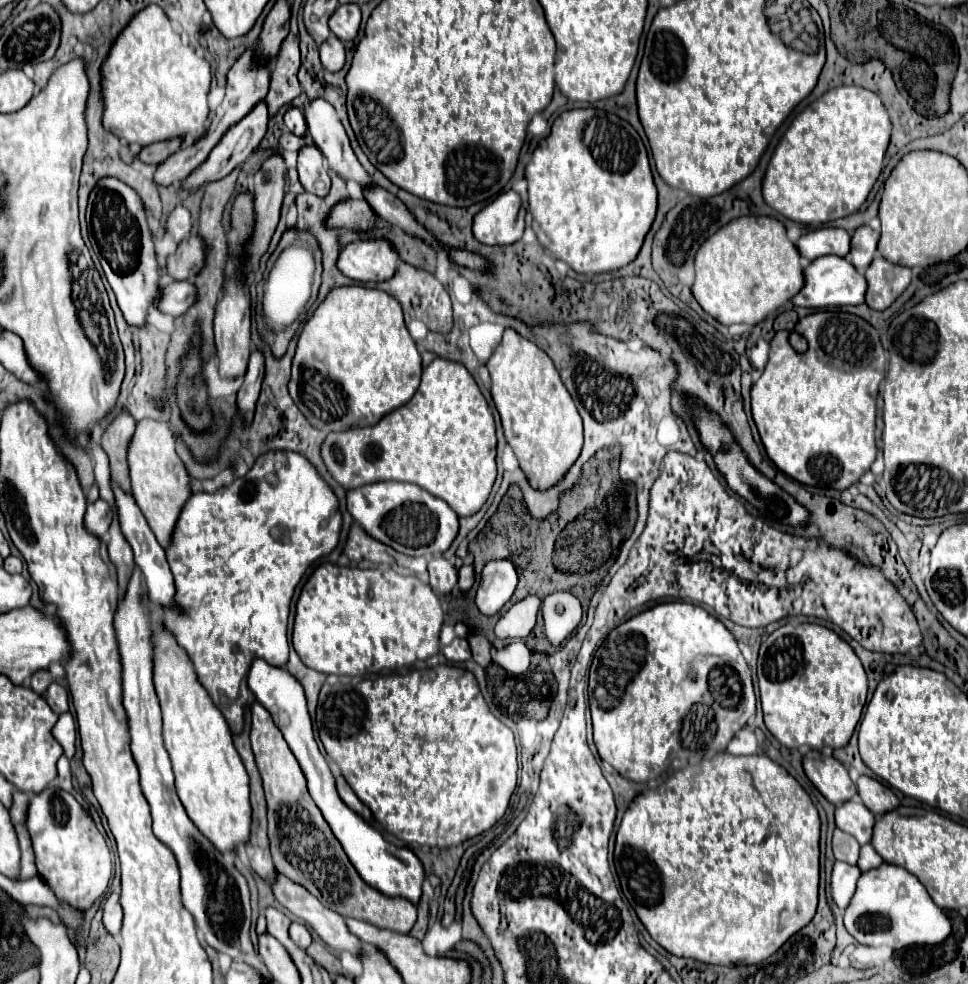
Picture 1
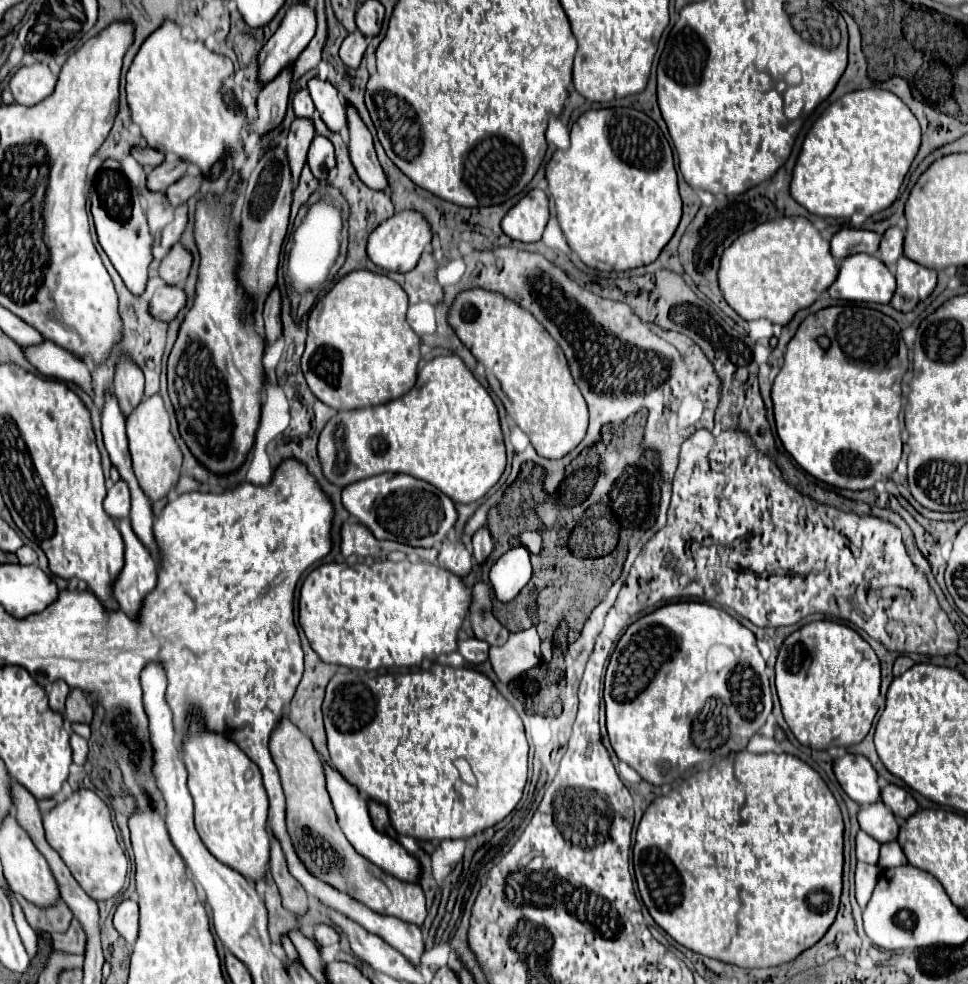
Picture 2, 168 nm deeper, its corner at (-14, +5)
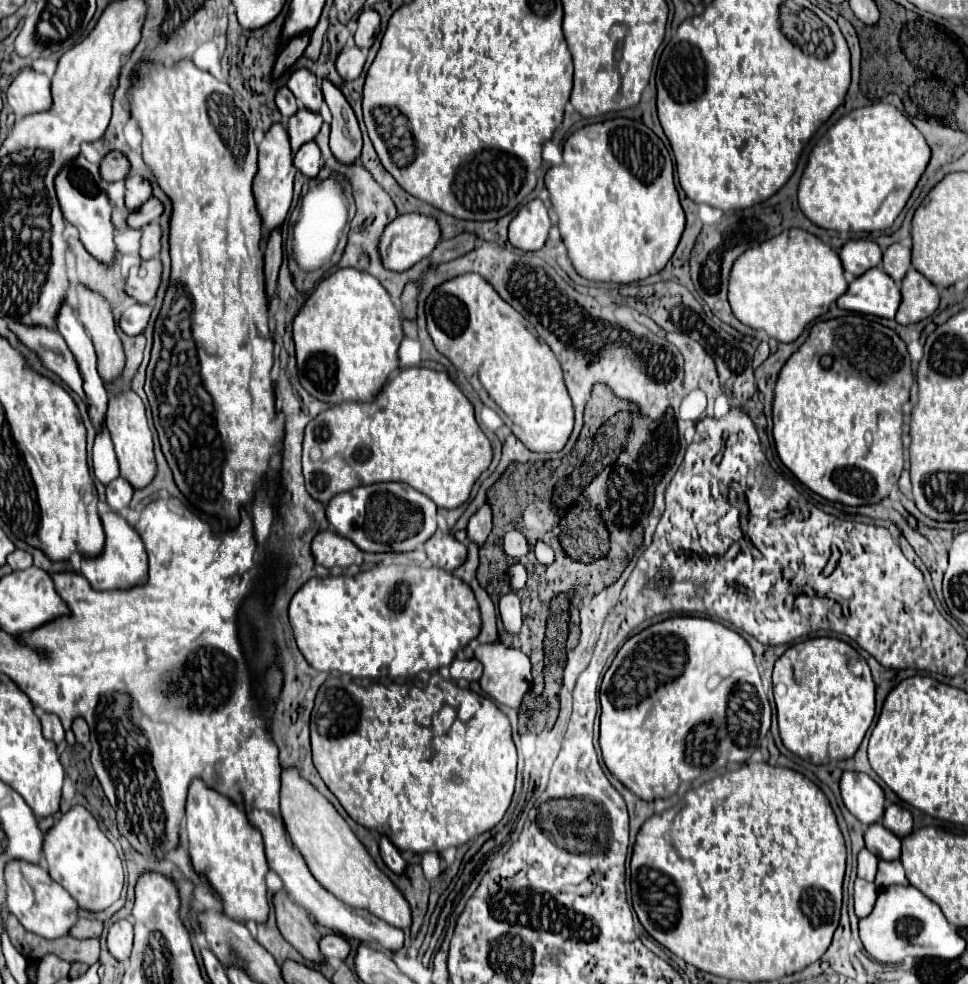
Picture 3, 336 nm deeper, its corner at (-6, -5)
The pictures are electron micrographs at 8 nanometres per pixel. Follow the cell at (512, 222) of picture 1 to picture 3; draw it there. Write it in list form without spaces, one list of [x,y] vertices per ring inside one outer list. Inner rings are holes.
[[[536,198],[530,200],[526,206],[520,208],[520,212],[514,216],[508,228],[508,240],[512,246],[534,252],[540,250],[548,238],[550,230],[550,218],[546,206]]]

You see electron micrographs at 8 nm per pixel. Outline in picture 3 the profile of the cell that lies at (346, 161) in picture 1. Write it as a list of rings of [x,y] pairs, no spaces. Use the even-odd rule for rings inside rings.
[[[300,68],[300,70],[292,72],[292,76],[288,80],[288,88],[292,90],[292,94],[296,96],[296,100],[302,108],[320,112],[324,96],[322,96],[322,90],[320,90],[316,76],[310,70]]]

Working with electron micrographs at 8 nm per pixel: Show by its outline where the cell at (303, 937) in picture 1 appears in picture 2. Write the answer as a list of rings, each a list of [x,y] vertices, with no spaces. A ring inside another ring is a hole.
[[[318,924],[314,930],[314,936],[316,936],[320,946],[332,946],[332,944],[340,942],[340,934],[328,924]]]

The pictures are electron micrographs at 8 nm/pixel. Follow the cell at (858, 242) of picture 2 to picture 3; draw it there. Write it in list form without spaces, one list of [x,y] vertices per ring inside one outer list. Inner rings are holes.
[[[850,240],[840,248],[838,256],[844,266],[844,276],[848,280],[858,278],[866,270],[882,262],[882,250],[872,240]]]

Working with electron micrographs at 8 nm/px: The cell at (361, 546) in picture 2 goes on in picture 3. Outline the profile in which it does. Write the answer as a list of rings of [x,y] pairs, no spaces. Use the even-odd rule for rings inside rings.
[[[324,530],[314,538],[312,554],[316,564],[322,564],[326,568],[362,564],[362,556],[364,556],[364,552],[356,548],[348,538],[342,538],[332,530]]]

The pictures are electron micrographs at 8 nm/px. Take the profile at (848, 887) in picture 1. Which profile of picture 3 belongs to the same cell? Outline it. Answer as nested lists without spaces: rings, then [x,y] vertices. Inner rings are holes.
[[[858,878],[854,884],[854,912],[856,912],[856,916],[864,918],[866,914],[870,914],[876,898],[878,898],[876,884]]]

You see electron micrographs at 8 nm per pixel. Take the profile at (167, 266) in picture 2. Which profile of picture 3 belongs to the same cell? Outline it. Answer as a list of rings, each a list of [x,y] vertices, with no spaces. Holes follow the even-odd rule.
[[[152,258],[142,266],[130,268],[126,280],[126,292],[140,304],[150,304],[156,298],[160,282],[162,282],[162,262],[160,258]]]

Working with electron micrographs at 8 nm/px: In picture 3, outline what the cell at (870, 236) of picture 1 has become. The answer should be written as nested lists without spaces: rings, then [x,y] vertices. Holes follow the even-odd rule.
[[[900,244],[888,246],[888,250],[882,256],[882,268],[892,280],[896,280],[896,284],[900,284],[908,266],[910,266],[910,250]]]

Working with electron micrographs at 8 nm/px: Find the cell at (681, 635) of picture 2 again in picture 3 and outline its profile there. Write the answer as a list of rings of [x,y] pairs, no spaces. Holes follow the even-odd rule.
[[[676,616],[662,620],[658,624],[652,624],[644,628],[642,632],[634,634],[624,642],[624,646],[618,650],[616,658],[612,660],[610,668],[606,670],[600,686],[600,704],[602,704],[602,714],[600,714],[600,748],[602,748],[602,758],[610,774],[614,774],[626,788],[630,788],[636,796],[642,800],[654,800],[654,798],[670,798],[676,794],[678,786],[682,782],[692,782],[694,778],[702,774],[714,774],[726,764],[732,762],[746,762],[750,754],[758,748],[760,740],[768,734],[770,730],[770,704],[766,698],[766,692],[762,690],[760,684],[760,672],[754,662],[754,654],[750,644],[736,634],[734,630],[726,628],[720,622],[708,620],[708,618],[694,618],[694,616]]]

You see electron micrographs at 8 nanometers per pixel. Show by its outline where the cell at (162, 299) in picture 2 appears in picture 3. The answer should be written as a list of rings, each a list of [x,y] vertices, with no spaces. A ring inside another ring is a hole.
[[[134,304],[134,306],[130,306],[130,308],[126,308],[126,310],[122,312],[120,328],[122,328],[126,334],[136,336],[136,334],[144,332],[144,328],[148,326],[150,314],[152,314],[152,306],[140,306],[140,304]]]

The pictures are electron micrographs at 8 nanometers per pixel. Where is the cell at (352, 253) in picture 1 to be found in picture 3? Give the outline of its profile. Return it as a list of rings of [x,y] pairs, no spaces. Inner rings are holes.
[[[422,214],[396,216],[386,226],[386,230],[382,232],[382,238],[378,242],[378,254],[382,258],[382,266],[386,266],[388,270],[394,270],[394,272],[408,270],[416,262],[428,258],[438,240],[440,240],[440,228],[438,228],[434,218],[428,218],[428,216],[422,216]]]

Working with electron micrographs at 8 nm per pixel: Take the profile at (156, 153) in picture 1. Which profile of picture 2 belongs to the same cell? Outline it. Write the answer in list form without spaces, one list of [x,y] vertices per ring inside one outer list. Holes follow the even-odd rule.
[[[134,146],[130,154],[132,154],[144,168],[148,168],[148,166],[158,166],[158,164],[162,164],[162,160],[164,160],[164,156],[162,156],[160,152],[154,152],[152,148]]]

